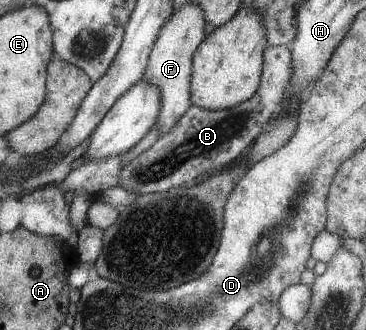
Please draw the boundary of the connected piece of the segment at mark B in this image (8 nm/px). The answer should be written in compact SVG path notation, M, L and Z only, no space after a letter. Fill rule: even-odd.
M267 45L263 51L261 73L255 95L243 104L226 110L189 107L167 133L120 169L119 186L138 196L166 192L195 183L199 181L199 175L213 169L217 171L235 161L245 147L249 149L268 122L280 113L280 104L292 79L290 46Z

